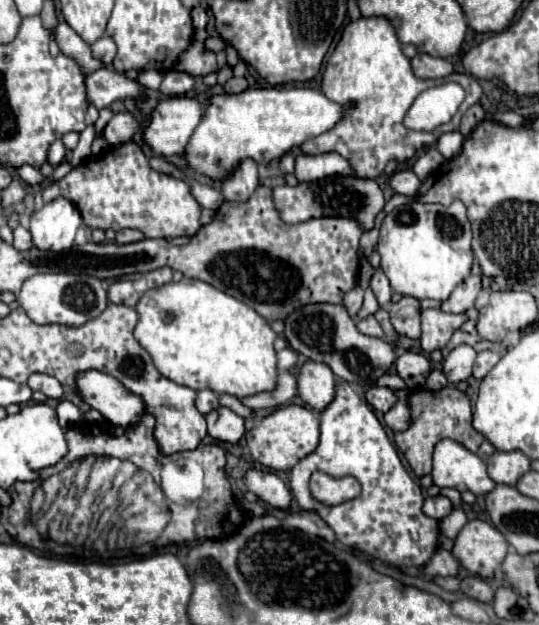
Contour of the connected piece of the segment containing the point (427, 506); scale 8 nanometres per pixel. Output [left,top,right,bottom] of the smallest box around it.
[422,496,452,520]

